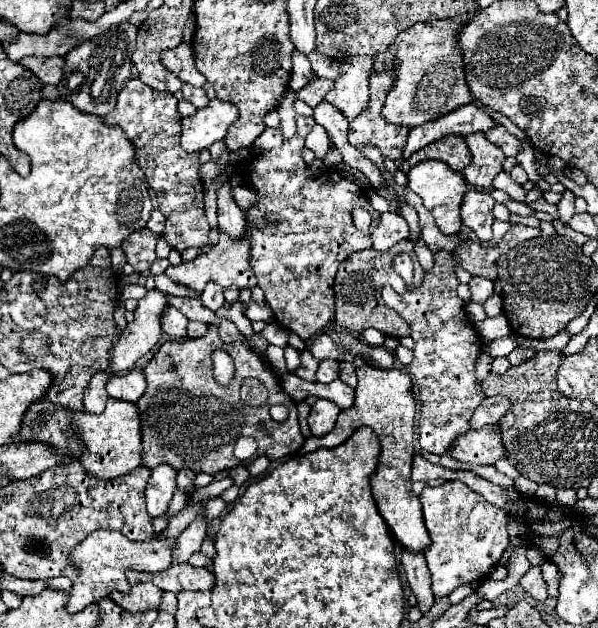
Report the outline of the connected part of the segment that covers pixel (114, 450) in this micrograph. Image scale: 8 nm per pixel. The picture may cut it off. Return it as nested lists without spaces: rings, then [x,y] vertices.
[[[108,399],[106,411],[100,415],[76,413],[76,411],[58,407],[56,403],[50,403],[50,401],[36,401],[30,407],[30,411],[26,413],[16,441],[42,441],[42,443],[50,443],[66,453],[68,451],[66,441],[72,435],[72,431],[84,443],[84,453],[80,457],[80,463],[86,467],[86,471],[90,475],[94,475],[98,479],[124,477],[142,465],[140,411],[138,411],[136,403],[126,403],[126,401],[118,401],[118,399]]]

